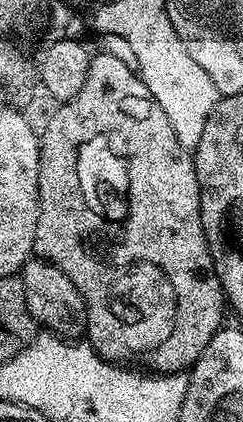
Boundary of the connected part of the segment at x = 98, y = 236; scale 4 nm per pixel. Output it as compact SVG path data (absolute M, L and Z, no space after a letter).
M102 52L102 54L97 54L97 53L94 53L94 54L93 54L93 55L92 55L92 57L90 57L90 59L89 59L89 67L88 67L88 68L87 68L87 80L86 80L86 81L85 81L85 83L83 83L83 88L79 88L79 92L75 92L75 96L74 96L74 97L73 97L73 98L69 98L69 99L67 99L67 101L66 101L66 102L63 102L63 103L60 103L60 105L58 105L58 106L57 106L57 107L56 107L56 108L57 108L57 109L58 109L58 110L57 110L57 111L55 111L55 112L54 112L54 114L53 114L53 115L51 115L51 116L50 116L50 118L49 118L49 123L47 123L47 124L46 124L46 126L45 126L45 131L44 131L44 130L43 130L43 129L42 129L42 130L41 130L41 131L40 131L40 134L39 134L39 137L40 137L40 139L41 139L41 155L40 155L40 156L39 156L39 224L38 224L38 225L37 225L37 227L36 227L36 228L35 228L35 240L34 240L34 241L33 241L33 249L34 249L34 251L36 251L36 253L37 253L37 254L38 254L38 255L40 255L40 257L42 257L42 258L44 258L44 259L45 259L45 261L46 261L46 262L50 262L50 263L51 263L51 264L55 264L55 265L56 265L56 266L58 266L58 268L60 268L60 270L61 270L61 271L62 271L62 272L63 272L63 276L67 276L67 280L71 280L71 284L75 284L75 288L79 288L79 292L80 292L80 293L81 293L81 295L82 295L82 296L83 296L83 300L84 300L84 301L85 301L85 307L86 307L86 308L87 308L87 324L86 324L86 325L85 325L85 334L86 334L86 335L87 335L87 341L88 341L88 343L89 343L89 345L90 345L90 346L92 346L92 347L93 347L93 349L94 349L94 350L96 350L96 351L97 351L97 353L98 353L98 354L100 354L100 355L101 355L101 357L102 357L102 358L106 358L106 359L107 359L107 360L108 360L108 362L116 362L116 363L118 363L118 364L140 364L140 365L141 365L141 366L142 366L142 367L144 367L144 369L145 369L145 370L146 370L146 371L149 371L149 372L156 372L156 373L159 373L159 374L179 374L179 373L182 373L182 372L185 372L185 371L188 371L188 370L189 370L189 369L190 369L190 367L192 367L192 365L193 365L193 363L195 363L195 362L197 362L197 361L198 361L198 360L199 360L199 356L200 356L200 355L201 355L201 354L202 354L202 352L204 352L204 350L205 350L205 349L206 349L206 348L207 348L207 344L211 344L211 340L212 340L212 339L213 339L213 338L214 338L214 337L215 337L215 335L216 335L216 334L217 334L217 331L218 331L218 330L220 330L220 329L222 329L222 326L223 326L223 321L222 321L222 322L221 322L221 317L223 317L223 316L224 316L224 314L225 314L225 310L226 310L226 314L227 314L227 299L226 299L226 296L225 296L225 293L224 293L224 292L223 292L223 291L221 291L221 281L220 281L220 280L219 280L219 276L218 276L218 275L217 275L217 273L216 273L216 272L215 272L215 268L214 268L214 267L213 267L213 261L212 261L212 260L211 260L211 252L210 252L210 251L209 251L209 245L208 245L208 244L207 244L207 240L206 240L206 239L205 239L205 233L204 233L204 232L203 232L203 224L202 224L202 223L201 223L201 205L200 205L200 204L199 204L199 180L198 180L198 179L197 179L197 173L196 173L196 172L195 172L195 164L194 164L194 163L193 163L193 156L192 156L192 153L190 153L190 151L187 151L187 150L185 150L185 149L184 149L184 148L183 148L183 147L181 147L181 145L180 145L180 144L179 144L179 140L178 140L178 139L177 139L177 137L176 137L176 136L175 136L175 128L171 128L171 120L167 120L167 112L163 112L163 108L159 108L159 104L158 104L158 103L157 103L157 101L156 101L156 100L155 100L155 96L151 96L151 92L150 92L150 91L149 91L149 89L148 89L148 88L147 88L147 84L146 84L146 83L145 83L145 82L144 82L144 81L143 81L143 80L142 80L142 78L141 78L141 75L140 75L140 74L138 74L138 73L137 73L137 71L136 71L136 69L133 69L133 68L131 68L131 67L128 67L128 66L127 66L127 64L125 64L125 63L124 63L124 62L123 62L123 60L121 60L121 59L120 59L120 56L119 56L119 55L113 55L113 54L110 54L110 53L108 53L108 52Z

